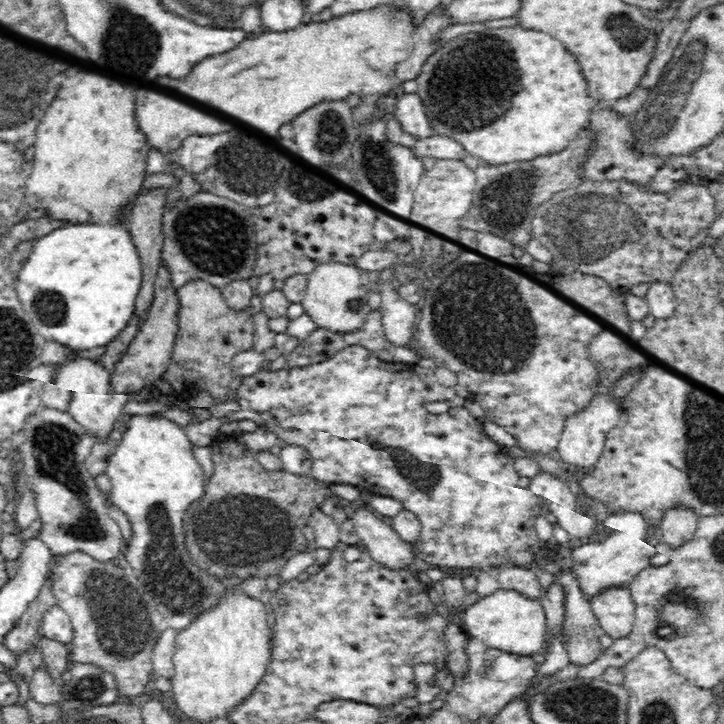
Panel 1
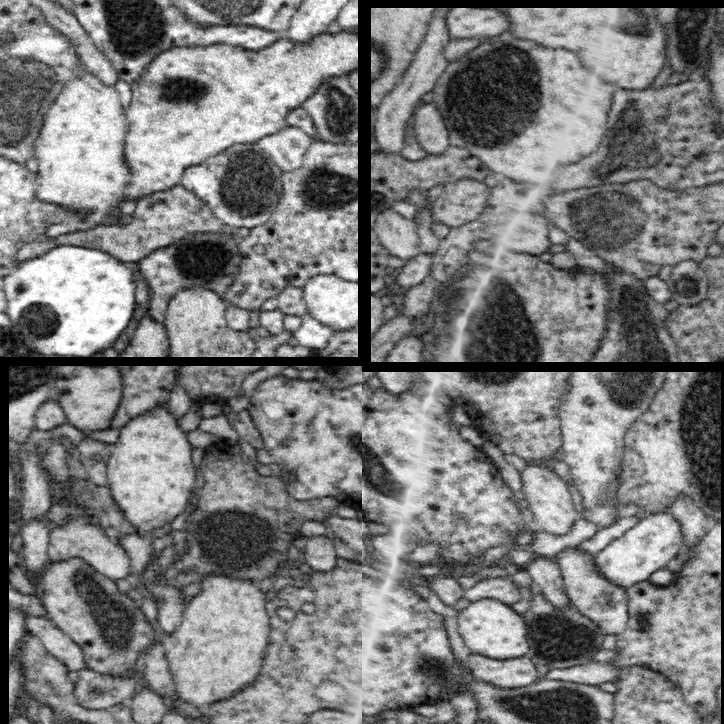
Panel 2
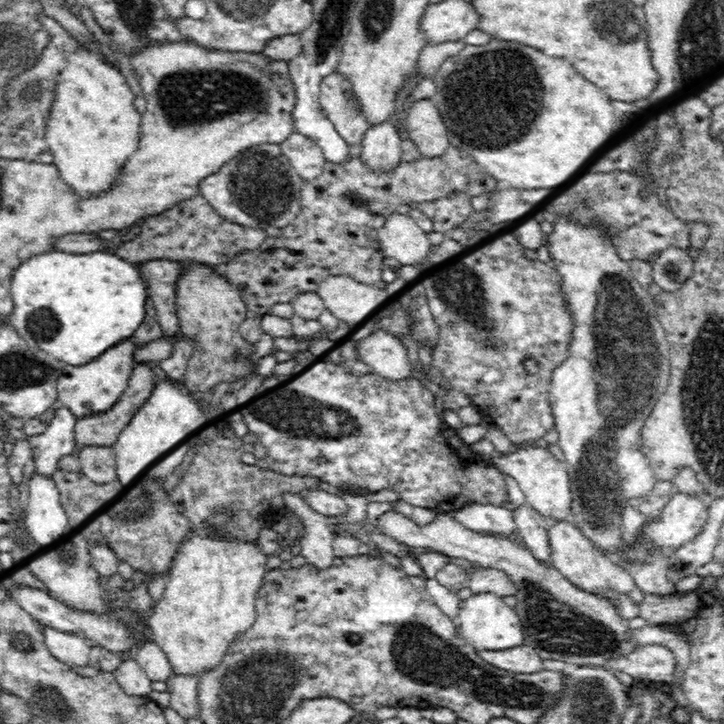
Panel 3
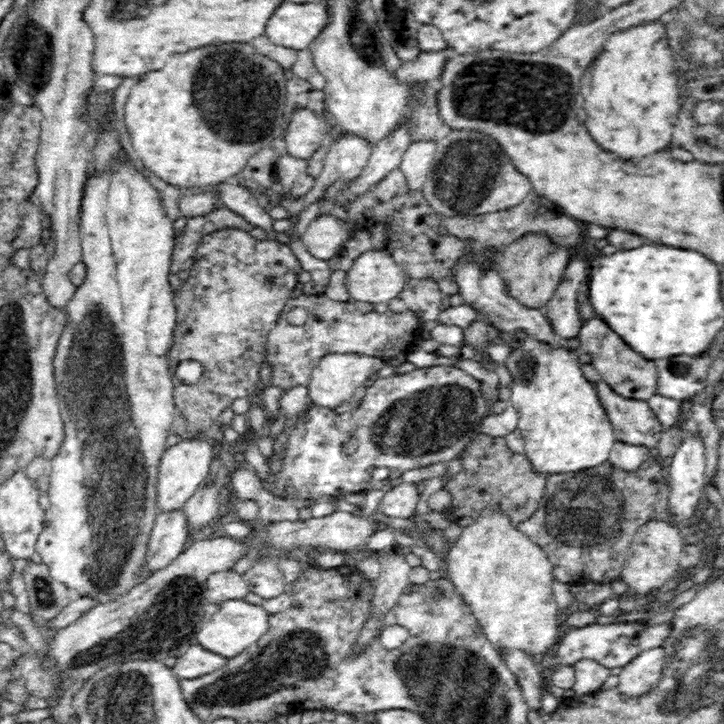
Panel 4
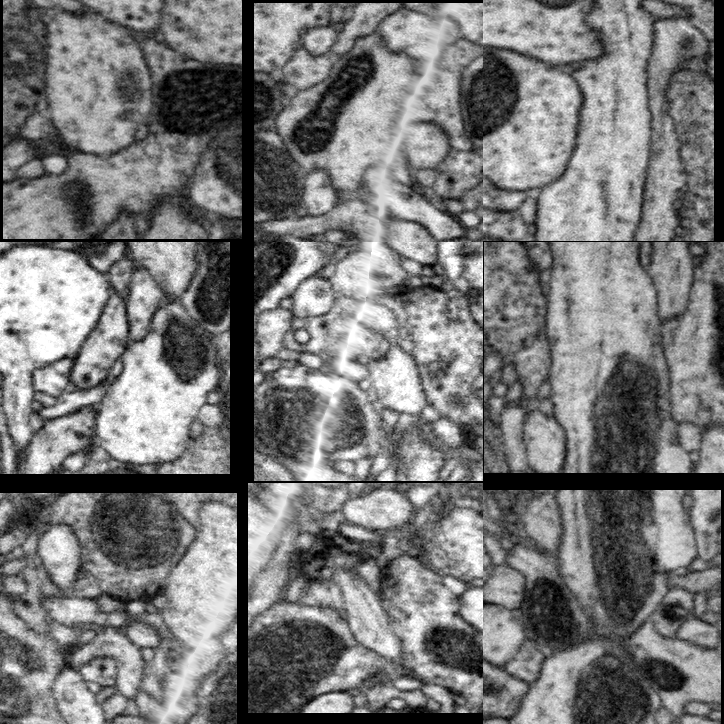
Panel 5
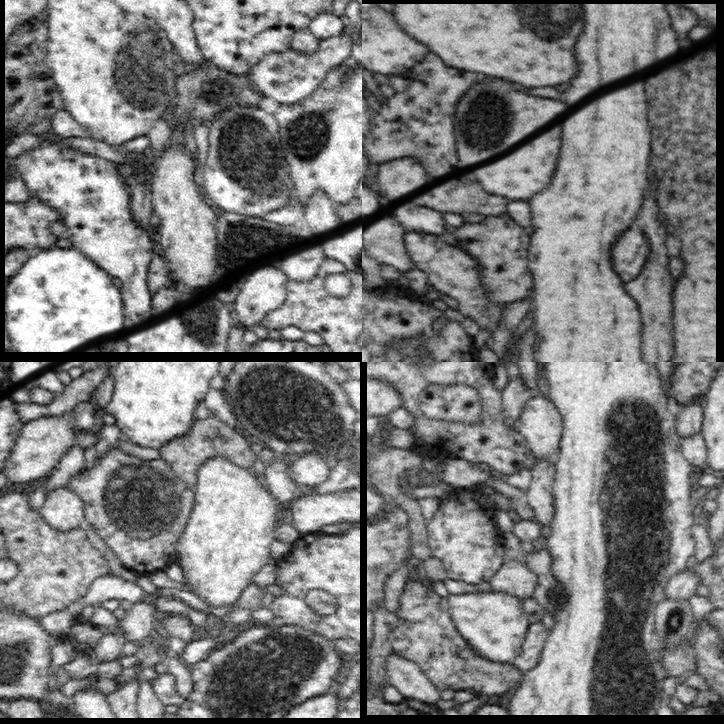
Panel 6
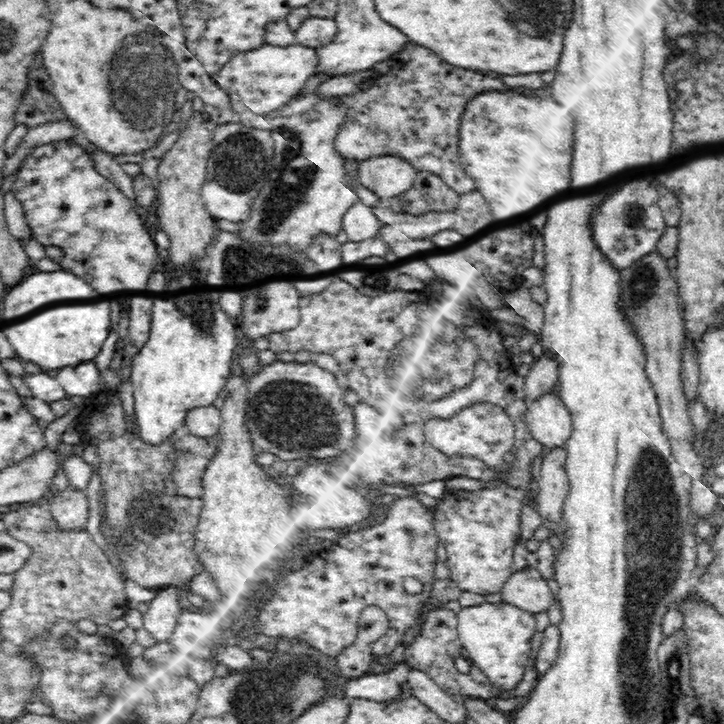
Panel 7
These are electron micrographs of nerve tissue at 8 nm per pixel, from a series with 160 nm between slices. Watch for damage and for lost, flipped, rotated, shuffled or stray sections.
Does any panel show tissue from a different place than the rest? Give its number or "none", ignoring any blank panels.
none

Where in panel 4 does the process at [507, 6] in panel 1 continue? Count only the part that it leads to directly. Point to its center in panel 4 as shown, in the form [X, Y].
[293, 26]

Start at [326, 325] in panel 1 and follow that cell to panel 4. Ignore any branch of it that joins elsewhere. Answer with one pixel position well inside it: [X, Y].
[374, 278]

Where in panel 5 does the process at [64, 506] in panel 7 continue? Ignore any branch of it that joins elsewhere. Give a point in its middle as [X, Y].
[60, 548]

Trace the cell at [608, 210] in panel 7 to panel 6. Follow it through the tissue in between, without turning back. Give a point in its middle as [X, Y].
[630, 252]

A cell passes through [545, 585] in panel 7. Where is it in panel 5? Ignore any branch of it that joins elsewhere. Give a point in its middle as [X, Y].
[505, 587]

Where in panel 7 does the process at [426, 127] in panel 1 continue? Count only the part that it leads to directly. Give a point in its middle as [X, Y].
[388, 177]

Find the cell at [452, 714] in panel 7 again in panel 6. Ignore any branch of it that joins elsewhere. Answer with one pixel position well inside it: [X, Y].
[405, 675]

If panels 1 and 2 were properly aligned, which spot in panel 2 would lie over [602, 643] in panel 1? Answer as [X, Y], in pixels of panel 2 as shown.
[587, 650]

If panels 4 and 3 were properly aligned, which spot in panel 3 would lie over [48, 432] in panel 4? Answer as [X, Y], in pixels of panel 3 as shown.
[673, 430]

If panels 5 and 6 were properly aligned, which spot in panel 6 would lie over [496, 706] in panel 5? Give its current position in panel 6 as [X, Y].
[500, 694]

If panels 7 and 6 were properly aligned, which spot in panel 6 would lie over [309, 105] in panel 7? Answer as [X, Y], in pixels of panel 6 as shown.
[329, 103]

